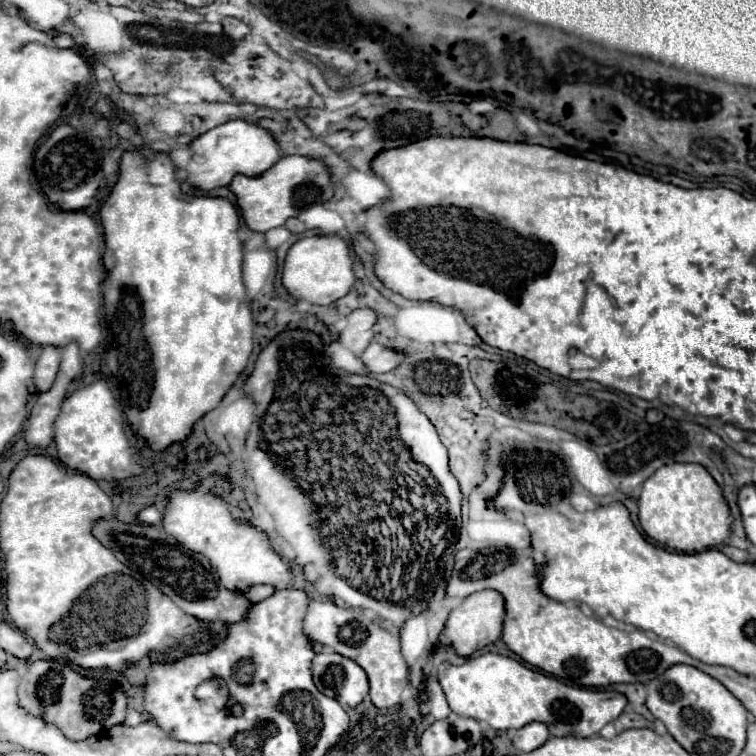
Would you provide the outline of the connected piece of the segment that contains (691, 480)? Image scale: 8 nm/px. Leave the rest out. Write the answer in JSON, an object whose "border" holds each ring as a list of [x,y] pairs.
{"border":[[[672,463],[660,467],[642,487],[640,523],[648,537],[676,551],[696,553],[720,547],[732,535],[734,517],[724,499],[722,487],[696,463]]]}

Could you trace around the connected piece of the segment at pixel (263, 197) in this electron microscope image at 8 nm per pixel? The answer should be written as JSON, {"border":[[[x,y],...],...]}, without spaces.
{"border":[[[286,155],[282,157],[274,167],[260,173],[258,177],[246,177],[236,175],[230,183],[230,191],[234,193],[240,213],[246,221],[246,225],[252,231],[264,233],[274,227],[280,227],[286,223],[288,217],[296,217],[302,209],[306,209],[312,203],[326,203],[332,195],[332,183],[328,169],[322,161],[300,157],[300,155]]]}

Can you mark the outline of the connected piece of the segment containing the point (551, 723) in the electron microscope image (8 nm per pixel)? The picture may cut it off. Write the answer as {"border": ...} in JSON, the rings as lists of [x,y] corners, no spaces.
{"border":[[[496,653],[470,657],[464,665],[442,663],[438,683],[454,713],[486,721],[492,729],[500,731],[520,729],[526,723],[540,721],[546,723],[554,737],[592,737],[606,723],[618,719],[628,703],[622,693],[592,691],[558,681],[536,669],[528,669],[528,665],[516,659]]]}

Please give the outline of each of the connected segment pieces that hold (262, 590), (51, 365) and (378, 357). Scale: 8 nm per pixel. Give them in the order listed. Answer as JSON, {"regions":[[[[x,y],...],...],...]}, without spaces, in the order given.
{"regions":[[[[252,585],[252,587],[248,587],[244,591],[244,597],[248,601],[256,603],[256,601],[262,601],[264,597],[270,597],[272,593],[274,593],[274,587],[270,587],[270,585]]],[[[52,345],[42,347],[42,353],[36,361],[36,371],[34,371],[34,385],[38,391],[50,389],[52,381],[56,379],[58,365],[60,365],[60,349]]],[[[372,341],[366,347],[366,351],[360,355],[360,361],[364,363],[368,373],[386,373],[386,371],[392,371],[394,367],[400,365],[400,359],[402,359],[400,353],[394,353],[392,349],[386,349],[384,345],[380,345],[376,341]]]]}

